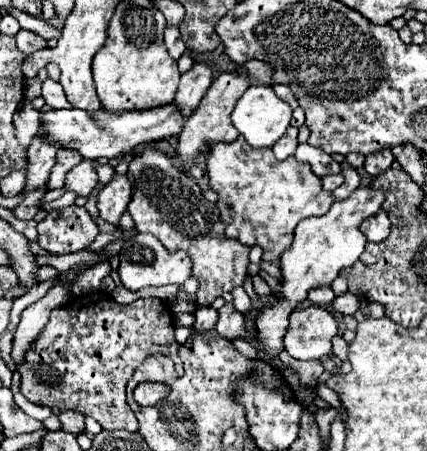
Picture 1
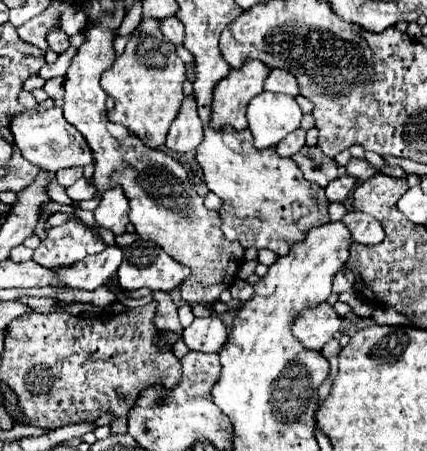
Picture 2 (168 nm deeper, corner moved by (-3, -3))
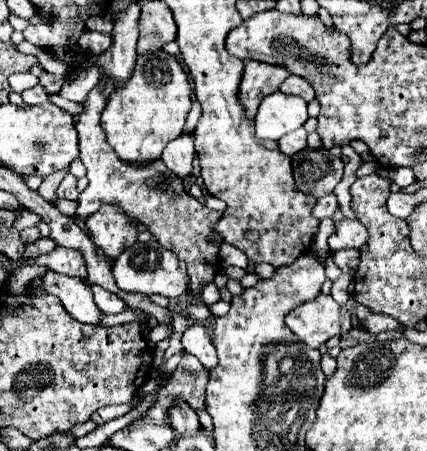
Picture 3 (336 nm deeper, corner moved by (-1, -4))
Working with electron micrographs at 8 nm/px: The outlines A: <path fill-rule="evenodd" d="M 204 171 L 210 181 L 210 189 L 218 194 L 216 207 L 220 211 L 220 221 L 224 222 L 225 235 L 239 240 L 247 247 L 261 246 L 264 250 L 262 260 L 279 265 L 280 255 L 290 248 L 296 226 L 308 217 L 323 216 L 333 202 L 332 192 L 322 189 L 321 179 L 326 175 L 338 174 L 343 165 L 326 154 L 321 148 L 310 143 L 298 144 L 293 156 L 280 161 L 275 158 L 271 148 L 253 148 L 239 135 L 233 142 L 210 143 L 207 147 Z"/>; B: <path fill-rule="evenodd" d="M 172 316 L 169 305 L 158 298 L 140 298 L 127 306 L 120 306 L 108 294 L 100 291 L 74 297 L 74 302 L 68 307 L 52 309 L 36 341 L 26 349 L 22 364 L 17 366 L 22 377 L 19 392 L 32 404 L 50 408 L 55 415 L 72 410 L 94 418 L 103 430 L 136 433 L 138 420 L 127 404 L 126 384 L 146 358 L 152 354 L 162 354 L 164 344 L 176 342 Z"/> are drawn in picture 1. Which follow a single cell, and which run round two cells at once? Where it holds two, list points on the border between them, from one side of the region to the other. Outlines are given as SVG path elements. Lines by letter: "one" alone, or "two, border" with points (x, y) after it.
A: two, border (293, 157), (305, 163), (321, 178)
B: one

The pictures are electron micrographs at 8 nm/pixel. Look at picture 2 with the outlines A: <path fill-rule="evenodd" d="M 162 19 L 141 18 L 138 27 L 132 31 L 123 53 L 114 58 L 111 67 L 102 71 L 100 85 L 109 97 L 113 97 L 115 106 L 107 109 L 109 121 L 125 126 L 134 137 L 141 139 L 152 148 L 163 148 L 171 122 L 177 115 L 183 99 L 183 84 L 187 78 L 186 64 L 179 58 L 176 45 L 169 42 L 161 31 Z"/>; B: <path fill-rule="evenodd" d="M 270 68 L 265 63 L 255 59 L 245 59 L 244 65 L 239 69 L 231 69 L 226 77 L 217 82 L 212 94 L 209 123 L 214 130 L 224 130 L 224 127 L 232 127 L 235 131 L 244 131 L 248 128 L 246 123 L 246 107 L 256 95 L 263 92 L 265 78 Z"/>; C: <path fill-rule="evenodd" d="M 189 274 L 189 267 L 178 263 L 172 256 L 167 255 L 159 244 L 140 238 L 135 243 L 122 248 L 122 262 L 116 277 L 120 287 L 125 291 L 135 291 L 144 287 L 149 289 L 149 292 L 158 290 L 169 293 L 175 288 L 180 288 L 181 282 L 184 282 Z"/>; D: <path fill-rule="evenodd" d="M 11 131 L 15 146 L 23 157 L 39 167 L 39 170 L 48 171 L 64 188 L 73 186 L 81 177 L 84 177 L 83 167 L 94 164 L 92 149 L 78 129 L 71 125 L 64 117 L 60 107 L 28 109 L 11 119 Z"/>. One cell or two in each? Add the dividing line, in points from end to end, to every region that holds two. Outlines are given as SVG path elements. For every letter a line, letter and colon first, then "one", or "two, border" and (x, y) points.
A: one
B: one
C: one
D: two, border (82, 167), (75, 165), (60, 168), (53, 176)

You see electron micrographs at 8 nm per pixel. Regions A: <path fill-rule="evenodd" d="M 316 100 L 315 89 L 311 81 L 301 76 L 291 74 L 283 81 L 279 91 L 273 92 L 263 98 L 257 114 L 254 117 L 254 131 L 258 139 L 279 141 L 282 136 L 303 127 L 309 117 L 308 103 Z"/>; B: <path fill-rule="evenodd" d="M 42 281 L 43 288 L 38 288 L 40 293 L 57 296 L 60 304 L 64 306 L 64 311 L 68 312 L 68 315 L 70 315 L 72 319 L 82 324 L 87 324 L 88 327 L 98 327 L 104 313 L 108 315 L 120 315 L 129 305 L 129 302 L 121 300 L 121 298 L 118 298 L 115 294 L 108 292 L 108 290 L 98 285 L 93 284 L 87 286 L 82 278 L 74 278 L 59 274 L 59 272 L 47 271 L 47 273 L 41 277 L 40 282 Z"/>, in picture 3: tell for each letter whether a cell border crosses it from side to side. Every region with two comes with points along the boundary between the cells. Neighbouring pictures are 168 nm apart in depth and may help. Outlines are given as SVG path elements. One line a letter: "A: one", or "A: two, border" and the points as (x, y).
A: two, border (279, 91), (299, 95), (308, 102)
B: two, border (91, 285), (90, 289), (94, 302), (104, 312)

